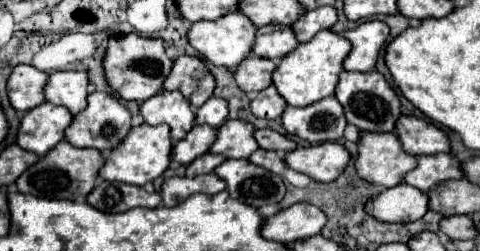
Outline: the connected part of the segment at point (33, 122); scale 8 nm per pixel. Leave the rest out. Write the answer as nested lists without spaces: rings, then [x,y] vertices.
[[[44,102],[24,114],[18,130],[18,144],[38,156],[44,156],[64,140],[64,130],[72,124],[72,118],[74,116],[68,108]]]

